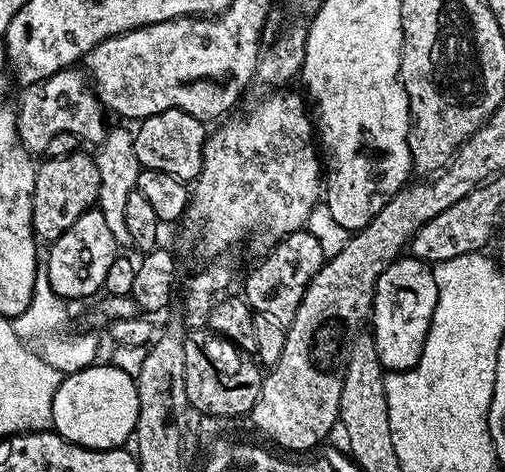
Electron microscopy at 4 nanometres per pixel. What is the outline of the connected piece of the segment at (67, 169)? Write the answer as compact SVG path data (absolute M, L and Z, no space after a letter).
M63 152L60 158L51 158L47 163L40 165L33 174L31 188L31 207L35 237L45 240L44 243L56 242L60 236L73 224L77 218L92 209L99 201L101 176L94 157L84 152Z

